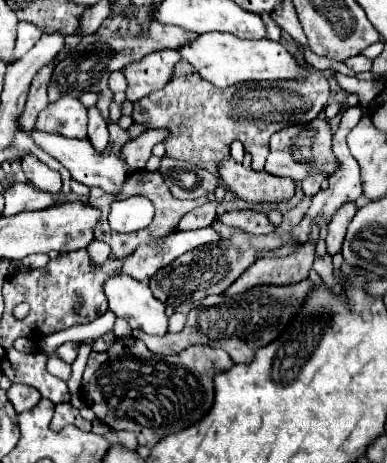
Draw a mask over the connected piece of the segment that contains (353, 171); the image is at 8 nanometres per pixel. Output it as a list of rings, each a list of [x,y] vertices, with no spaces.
[[[346,107],[344,113],[342,113],[342,119],[340,119],[340,127],[338,131],[334,133],[334,143],[332,143],[332,153],[336,155],[336,171],[328,177],[328,189],[322,189],[320,193],[314,195],[314,201],[306,213],[306,217],[302,219],[302,223],[298,225],[298,229],[294,231],[294,239],[298,243],[306,243],[308,241],[308,233],[310,233],[310,221],[316,221],[318,225],[322,223],[328,223],[332,219],[332,215],[336,213],[336,209],[340,209],[340,205],[348,203],[348,201],[358,201],[362,197],[362,179],[360,179],[360,167],[356,163],[356,159],[350,155],[348,151],[348,145],[346,145],[346,135],[350,133],[350,129],[358,123],[362,111],[358,107]]]

